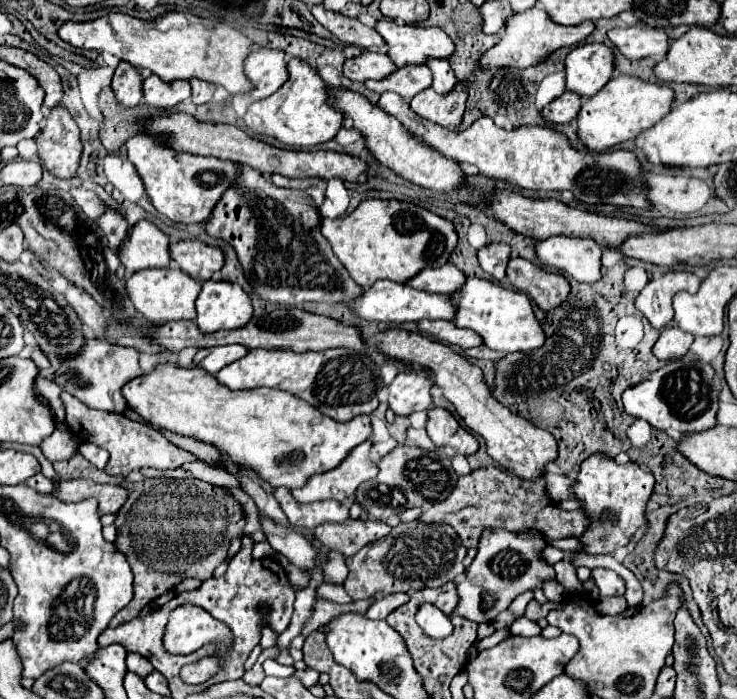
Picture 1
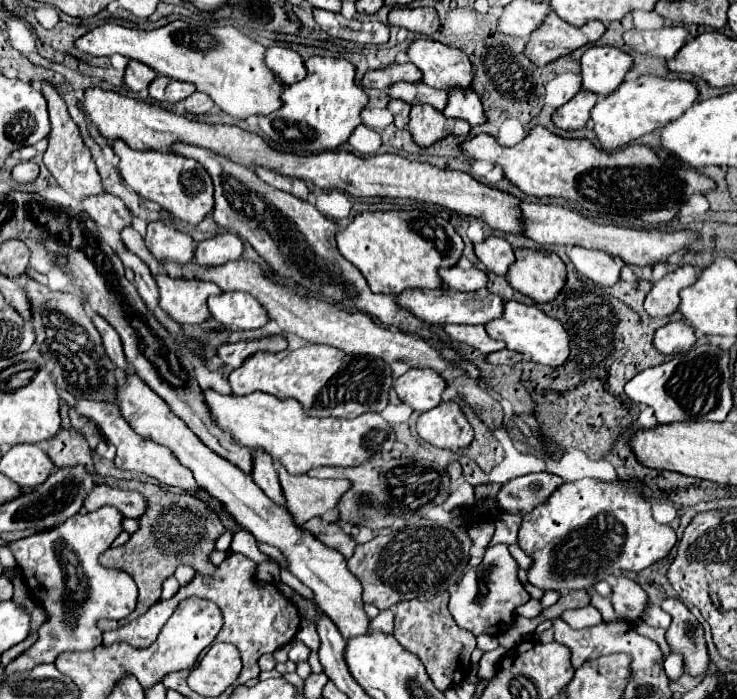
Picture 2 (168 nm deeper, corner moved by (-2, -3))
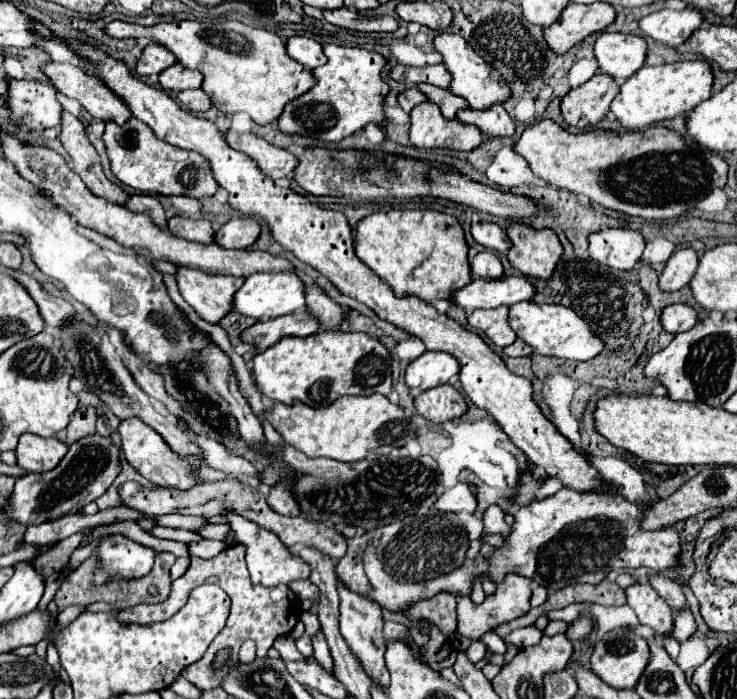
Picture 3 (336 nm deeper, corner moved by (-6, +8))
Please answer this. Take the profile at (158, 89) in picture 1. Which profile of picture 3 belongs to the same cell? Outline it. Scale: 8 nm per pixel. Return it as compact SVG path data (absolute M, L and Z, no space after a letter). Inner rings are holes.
M175 63L171 67L167 67L165 71L161 71L159 75L159 83L165 91L185 91L185 89L197 89L201 87L203 75L201 71L191 71L185 69L183 65Z

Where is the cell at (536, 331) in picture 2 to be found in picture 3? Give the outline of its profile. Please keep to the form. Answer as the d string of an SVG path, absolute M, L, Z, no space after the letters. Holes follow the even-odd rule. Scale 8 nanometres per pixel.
M521 301L519 305L511 305L509 309L509 325L527 345L531 345L537 353L549 357L561 357L571 361L589 361L603 351L603 343L595 337L589 325L575 315L573 309L563 305L547 305L547 303L533 303Z

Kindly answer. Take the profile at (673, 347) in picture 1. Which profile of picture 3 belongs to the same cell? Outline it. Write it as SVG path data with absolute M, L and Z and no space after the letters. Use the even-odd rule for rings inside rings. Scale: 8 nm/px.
M677 303L677 305L669 305L663 309L661 313L661 325L665 331L679 335L685 333L687 329L691 329L697 323L697 311L689 305Z

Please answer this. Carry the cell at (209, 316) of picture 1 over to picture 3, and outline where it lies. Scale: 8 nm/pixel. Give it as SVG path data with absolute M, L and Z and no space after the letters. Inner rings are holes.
M255 273L249 275L243 287L235 293L231 309L253 319L275 319L301 309L305 305L303 299L305 299L303 281L295 273Z

